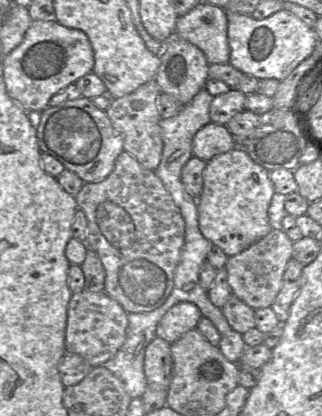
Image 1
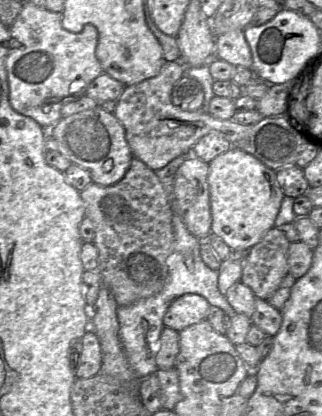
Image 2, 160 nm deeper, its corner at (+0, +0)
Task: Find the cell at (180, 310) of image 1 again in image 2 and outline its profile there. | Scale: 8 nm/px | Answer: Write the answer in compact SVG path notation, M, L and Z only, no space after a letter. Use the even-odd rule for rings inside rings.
M185 294L174 300L167 309L163 324L177 332L207 320L210 304L198 294Z

